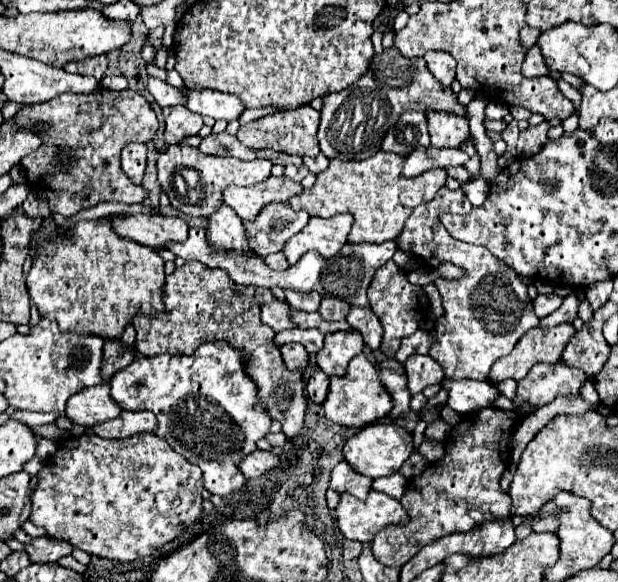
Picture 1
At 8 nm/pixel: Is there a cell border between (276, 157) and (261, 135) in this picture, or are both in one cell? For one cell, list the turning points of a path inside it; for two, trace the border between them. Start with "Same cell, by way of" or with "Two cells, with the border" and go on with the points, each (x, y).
Two cells, with the border (236, 136), (237, 139), (248, 148), (253, 148), (254, 150), (275, 150), (276, 152), (281, 152), (284, 154), (294, 155), (302, 158)

